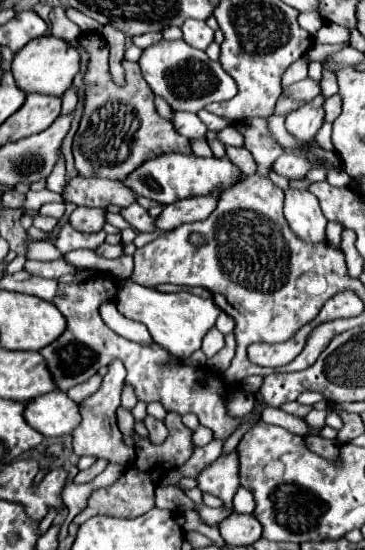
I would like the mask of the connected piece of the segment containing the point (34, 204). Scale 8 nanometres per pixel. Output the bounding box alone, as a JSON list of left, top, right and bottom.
[20,189,62,212]

